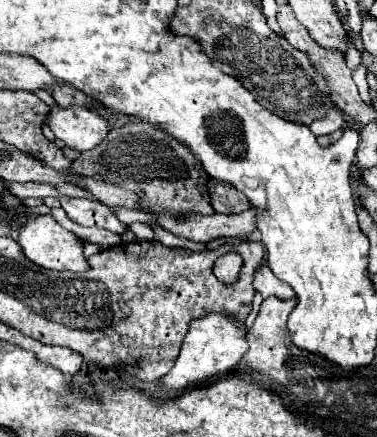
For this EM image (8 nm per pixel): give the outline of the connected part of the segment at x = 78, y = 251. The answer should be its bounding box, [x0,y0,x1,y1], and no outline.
[18,216,88,272]

